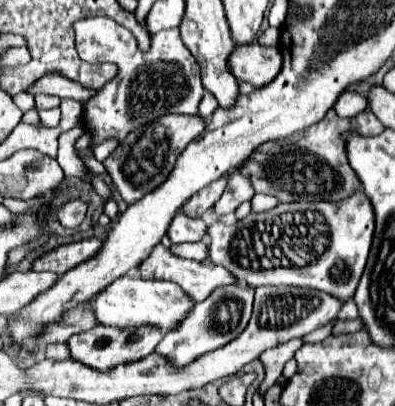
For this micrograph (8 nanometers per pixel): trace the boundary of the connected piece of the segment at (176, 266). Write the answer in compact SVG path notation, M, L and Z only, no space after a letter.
M158 244L156 248L152 248L152 254L140 264L140 276L142 278L154 278L154 280L170 280L176 282L194 302L204 300L212 290L226 286L226 284L234 284L236 278L224 268L214 264L212 260L184 260L184 258L176 258L168 248L164 248L162 244Z

